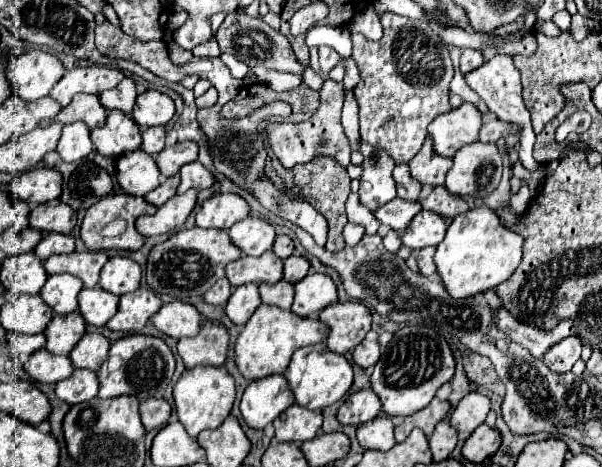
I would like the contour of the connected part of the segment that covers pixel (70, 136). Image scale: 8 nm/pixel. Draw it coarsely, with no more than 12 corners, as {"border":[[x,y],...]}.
{"border":[[73,122],[63,128],[57,152],[65,162],[93,150],[89,126]]}

